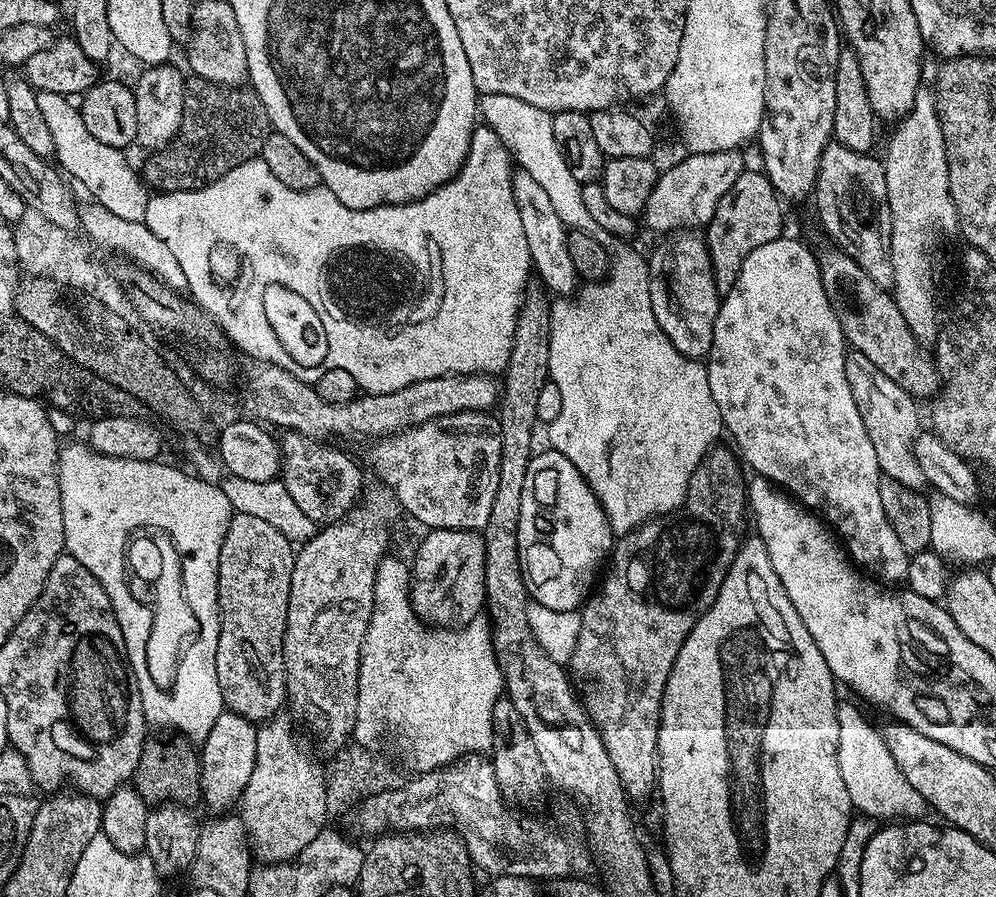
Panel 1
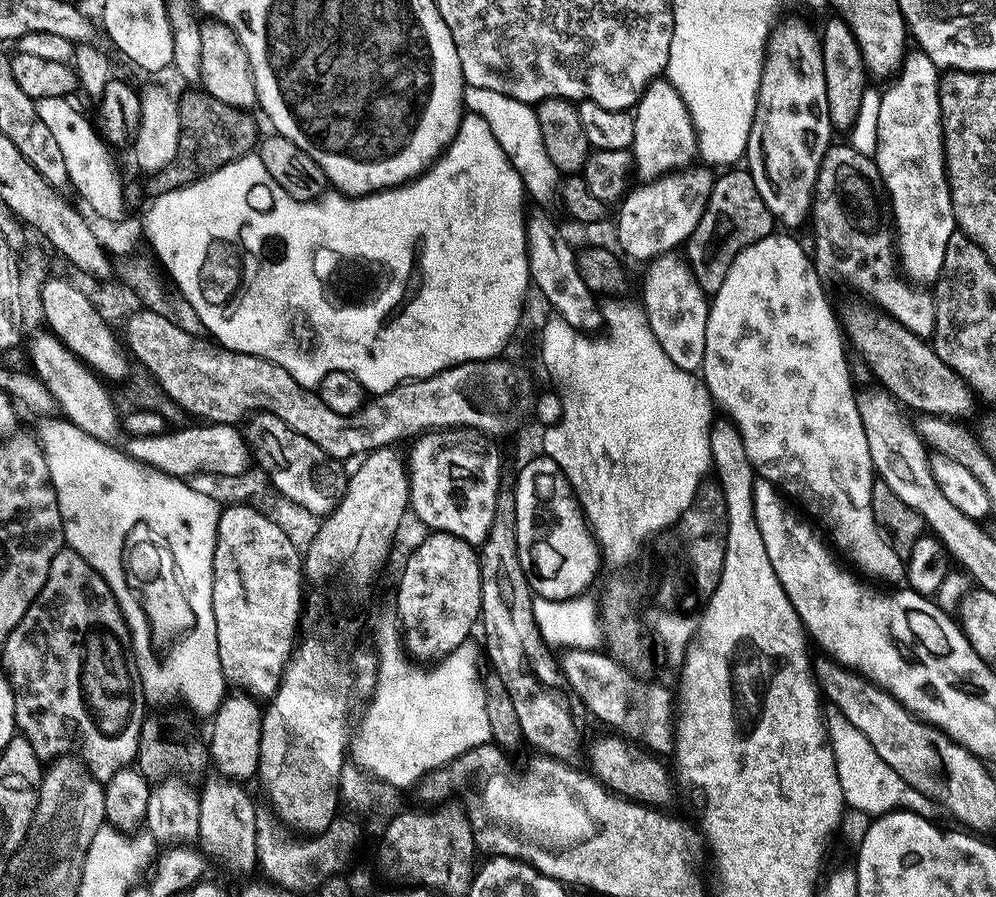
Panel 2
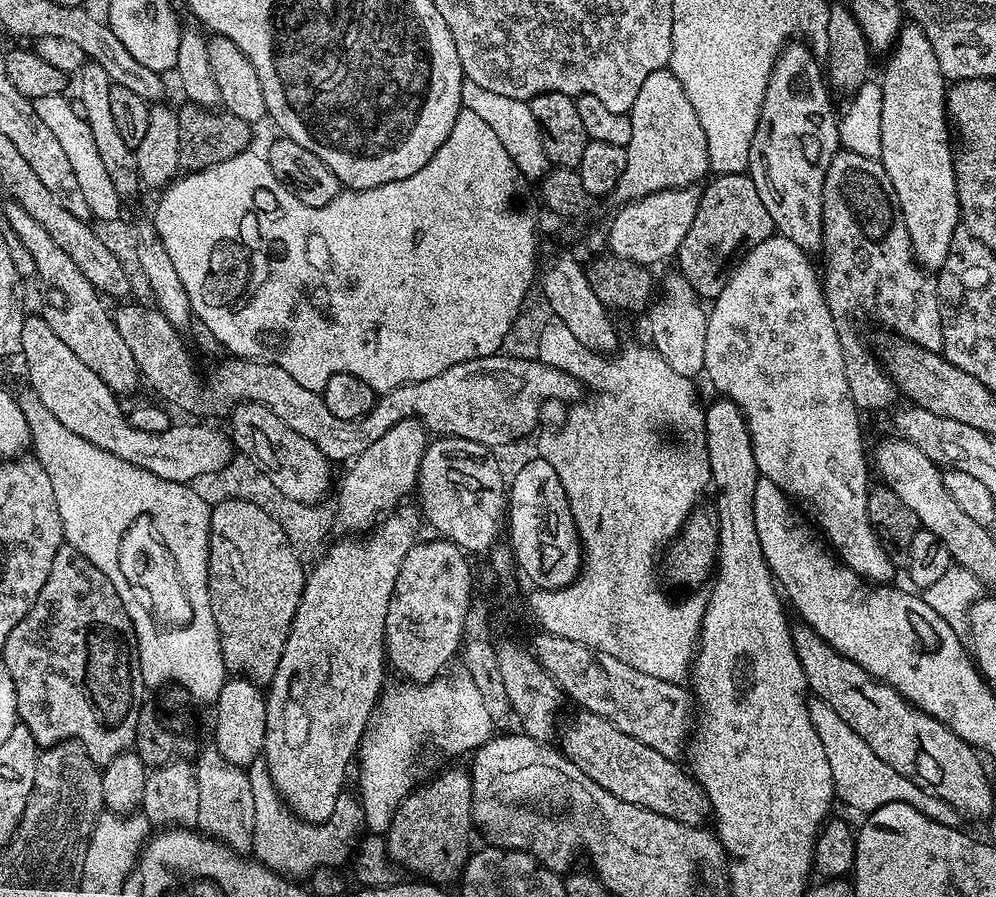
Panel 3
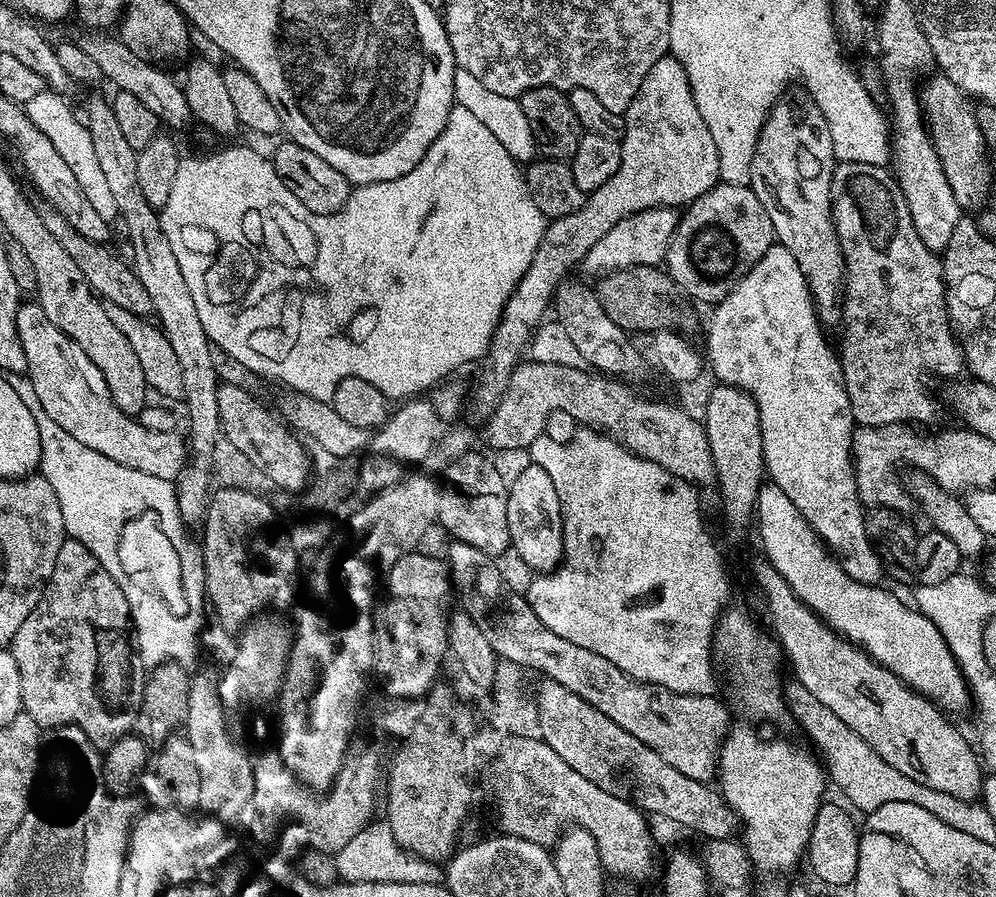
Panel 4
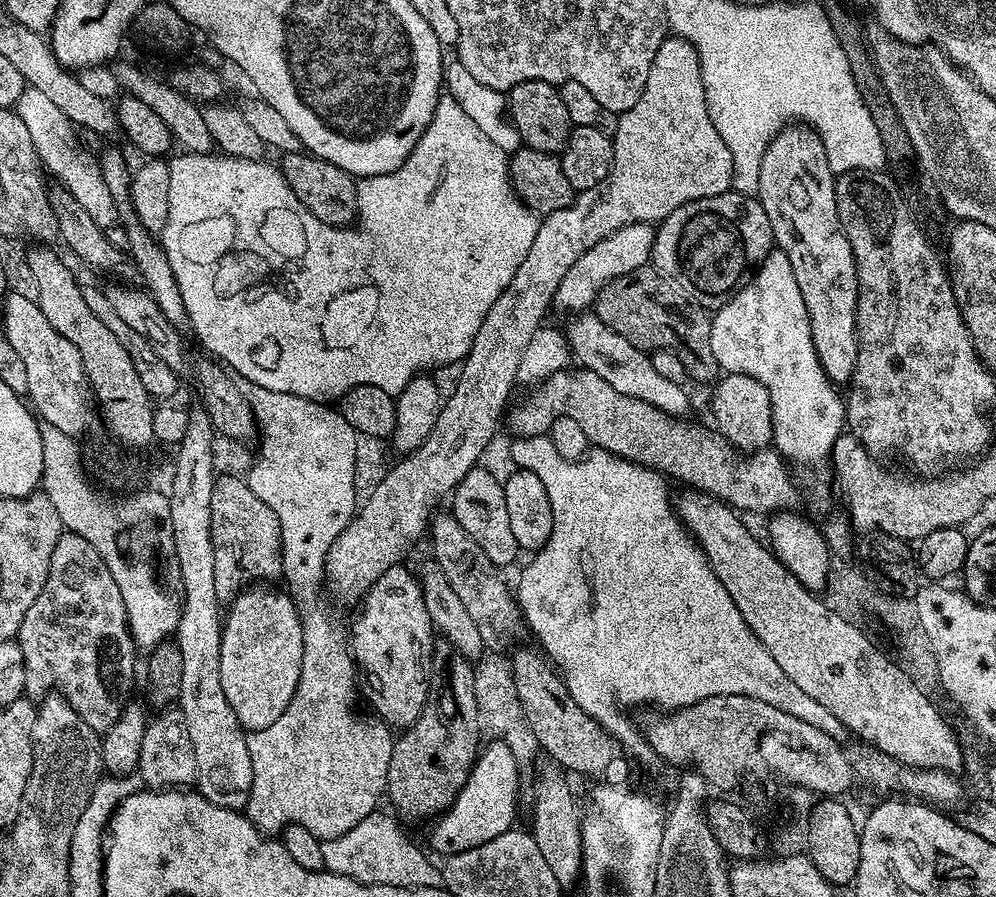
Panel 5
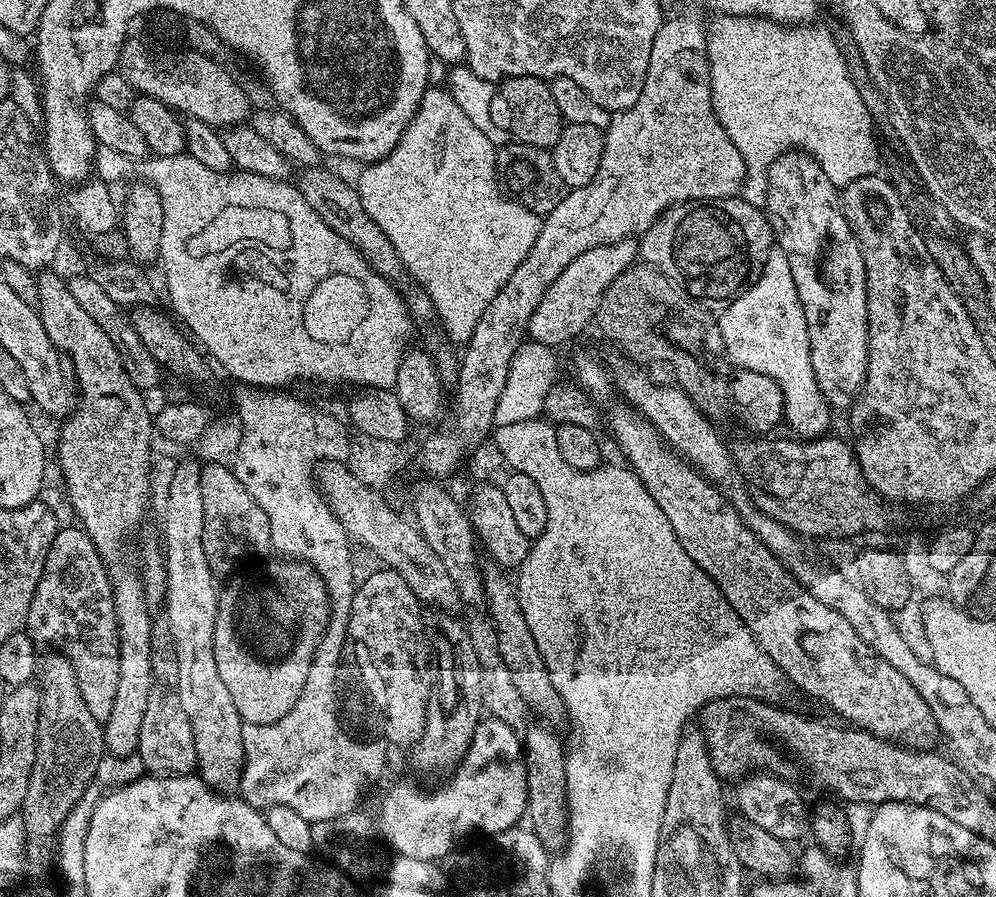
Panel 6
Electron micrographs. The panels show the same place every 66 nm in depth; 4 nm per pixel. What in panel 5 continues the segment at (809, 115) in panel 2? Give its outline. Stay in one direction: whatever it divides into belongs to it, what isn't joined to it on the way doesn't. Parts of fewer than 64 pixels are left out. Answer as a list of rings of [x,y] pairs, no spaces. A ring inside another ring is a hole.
[[[793,122],[783,128],[770,142],[766,154],[762,154],[762,168],[758,170],[758,199],[770,218],[775,247],[790,258],[794,266],[794,279],[802,290],[802,302],[806,302],[806,314],[810,318],[810,334],[814,338],[814,350],[822,370],[837,386],[844,386],[852,379],[852,371],[858,358],[856,345],[856,303],[858,274],[854,262],[854,250],[842,230],[836,205],[836,182],[830,170],[828,155],[820,133],[804,122]]]

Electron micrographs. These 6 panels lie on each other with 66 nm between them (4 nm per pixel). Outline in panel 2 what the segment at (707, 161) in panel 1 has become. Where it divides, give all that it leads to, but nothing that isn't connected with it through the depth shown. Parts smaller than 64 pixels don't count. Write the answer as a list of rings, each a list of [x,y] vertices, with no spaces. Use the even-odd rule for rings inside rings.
[[[689,166],[675,172],[667,173],[644,182],[641,188],[629,191],[619,205],[620,217],[616,220],[616,240],[624,247],[625,257],[633,256],[636,260],[651,262],[664,253],[671,253],[679,249],[683,240],[692,236],[692,231],[699,226],[700,220],[705,219],[708,210],[708,201],[712,198],[712,185],[714,183],[713,169],[708,166]]]

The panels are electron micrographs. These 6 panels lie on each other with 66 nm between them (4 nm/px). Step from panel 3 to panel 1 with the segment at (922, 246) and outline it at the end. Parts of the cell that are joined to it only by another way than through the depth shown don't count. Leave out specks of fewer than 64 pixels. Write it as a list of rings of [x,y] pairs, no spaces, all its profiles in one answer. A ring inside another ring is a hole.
[[[921,90],[914,98],[914,106],[895,125],[888,149],[882,155],[886,174],[886,194],[892,215],[890,234],[890,262],[892,263],[892,283],[890,291],[896,298],[902,318],[921,346],[935,345],[936,335],[940,332],[941,321],[936,320],[936,298],[932,294],[932,247],[943,232],[957,227],[956,207],[950,194],[950,178],[946,162],[946,142],[942,138],[940,116],[936,113],[936,98],[931,91]]]

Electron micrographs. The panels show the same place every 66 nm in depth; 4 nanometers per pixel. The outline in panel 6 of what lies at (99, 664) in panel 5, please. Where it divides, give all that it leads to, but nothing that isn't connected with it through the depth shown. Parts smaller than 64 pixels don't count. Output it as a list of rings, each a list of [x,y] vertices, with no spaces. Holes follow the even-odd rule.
[[[61,527],[57,531],[46,554],[42,578],[38,578],[38,590],[34,590],[34,598],[30,602],[26,631],[37,646],[49,644],[49,649],[61,652],[72,663],[76,681],[82,690],[82,698],[86,698],[86,706],[90,706],[90,714],[94,714],[96,720],[103,722],[110,714],[110,706],[114,706],[114,689],[118,686],[120,639],[116,629],[112,584],[108,580],[108,570],[94,542],[85,534],[83,528]]]

